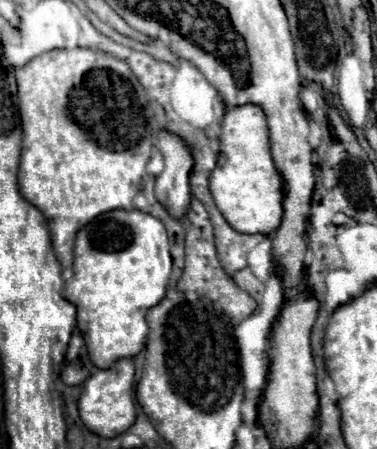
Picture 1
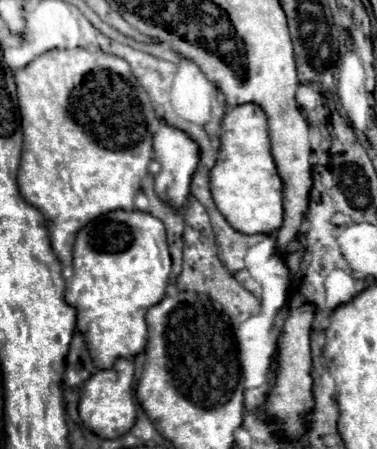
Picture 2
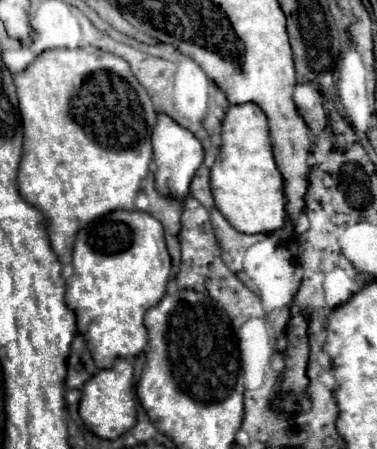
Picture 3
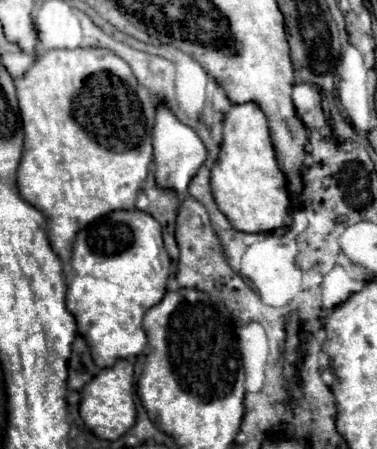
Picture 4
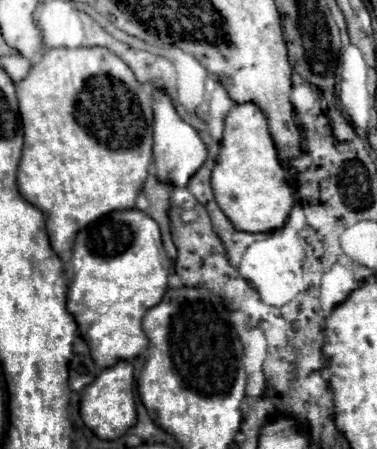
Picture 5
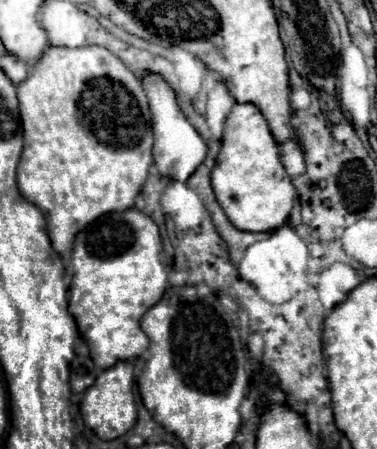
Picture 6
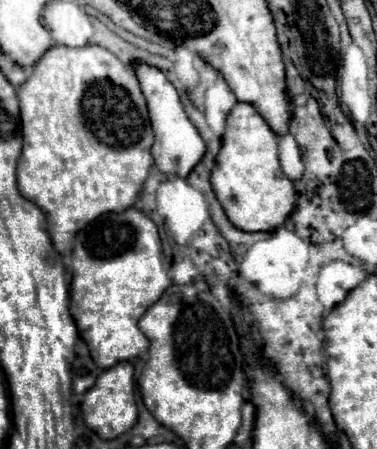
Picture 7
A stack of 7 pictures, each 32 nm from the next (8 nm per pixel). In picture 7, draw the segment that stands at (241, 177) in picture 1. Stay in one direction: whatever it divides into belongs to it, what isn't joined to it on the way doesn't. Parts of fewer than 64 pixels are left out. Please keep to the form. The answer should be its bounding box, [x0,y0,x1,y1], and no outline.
[212,104,296,232]

